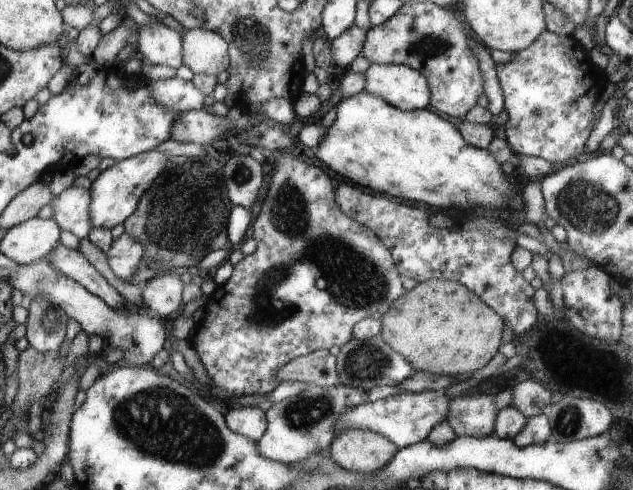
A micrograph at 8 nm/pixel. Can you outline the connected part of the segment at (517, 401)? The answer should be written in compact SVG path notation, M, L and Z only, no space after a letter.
M532 379L516 384L511 390L512 402L508 407L516 409L528 419L543 413L553 394L548 387Z

